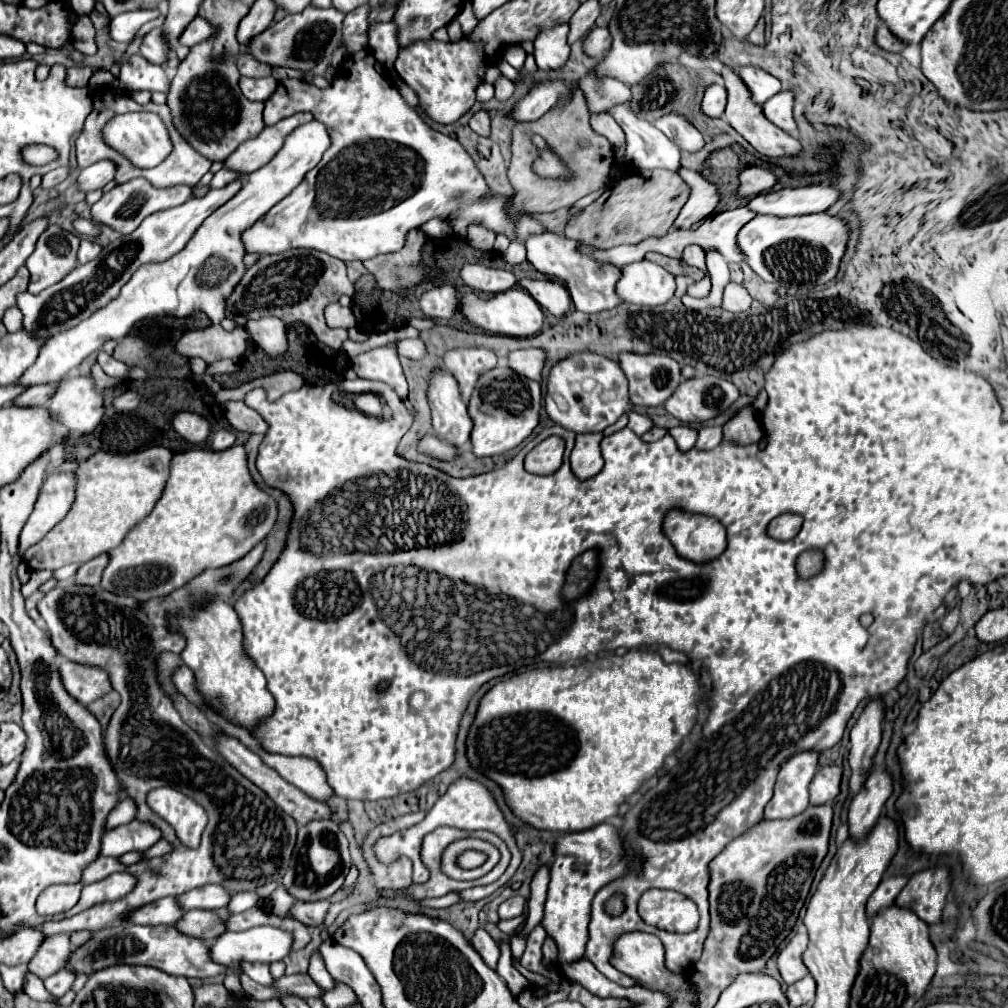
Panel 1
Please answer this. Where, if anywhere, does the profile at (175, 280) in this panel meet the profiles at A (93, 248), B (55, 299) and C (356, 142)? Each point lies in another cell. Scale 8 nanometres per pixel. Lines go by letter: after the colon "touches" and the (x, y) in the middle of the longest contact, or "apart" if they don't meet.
A: apart
B: touches (152, 261)
C: touches (294, 188)

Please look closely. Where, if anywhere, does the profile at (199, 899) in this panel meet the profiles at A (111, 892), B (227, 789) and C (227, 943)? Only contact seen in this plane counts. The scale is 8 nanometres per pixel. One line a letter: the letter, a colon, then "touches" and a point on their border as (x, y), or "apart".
A: apart
B: touches (208, 884)
C: apart

